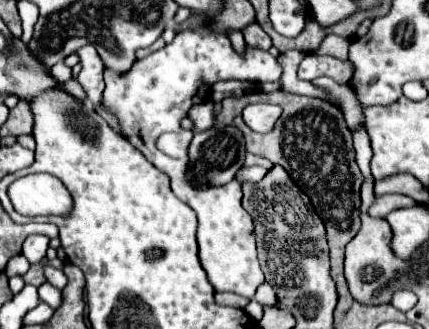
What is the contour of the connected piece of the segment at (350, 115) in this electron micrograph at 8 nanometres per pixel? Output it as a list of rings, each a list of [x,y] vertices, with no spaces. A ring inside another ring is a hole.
[[[317,78],[317,80],[313,80],[313,84],[335,92],[335,98],[341,102],[336,106],[343,114],[350,130],[356,130],[365,125],[365,116],[361,105],[348,84],[337,84],[331,78]]]

